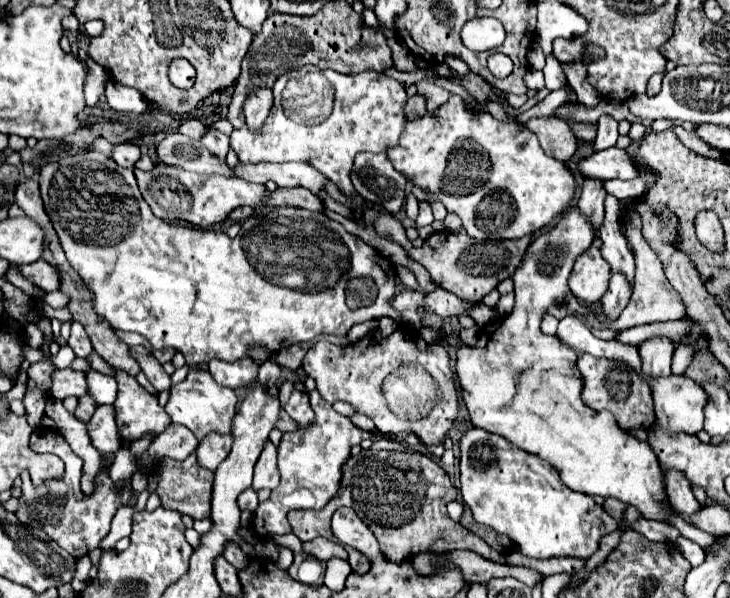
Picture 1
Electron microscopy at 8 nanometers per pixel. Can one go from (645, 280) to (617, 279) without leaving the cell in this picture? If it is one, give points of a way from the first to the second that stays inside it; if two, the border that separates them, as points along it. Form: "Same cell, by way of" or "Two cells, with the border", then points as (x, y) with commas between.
Two cells, with the border (608, 322), (616, 321), (620, 317), (620, 314), (624, 311), (624, 308), (626, 308), (626, 306), (629, 304), (631, 293), (633, 292), (632, 284)

